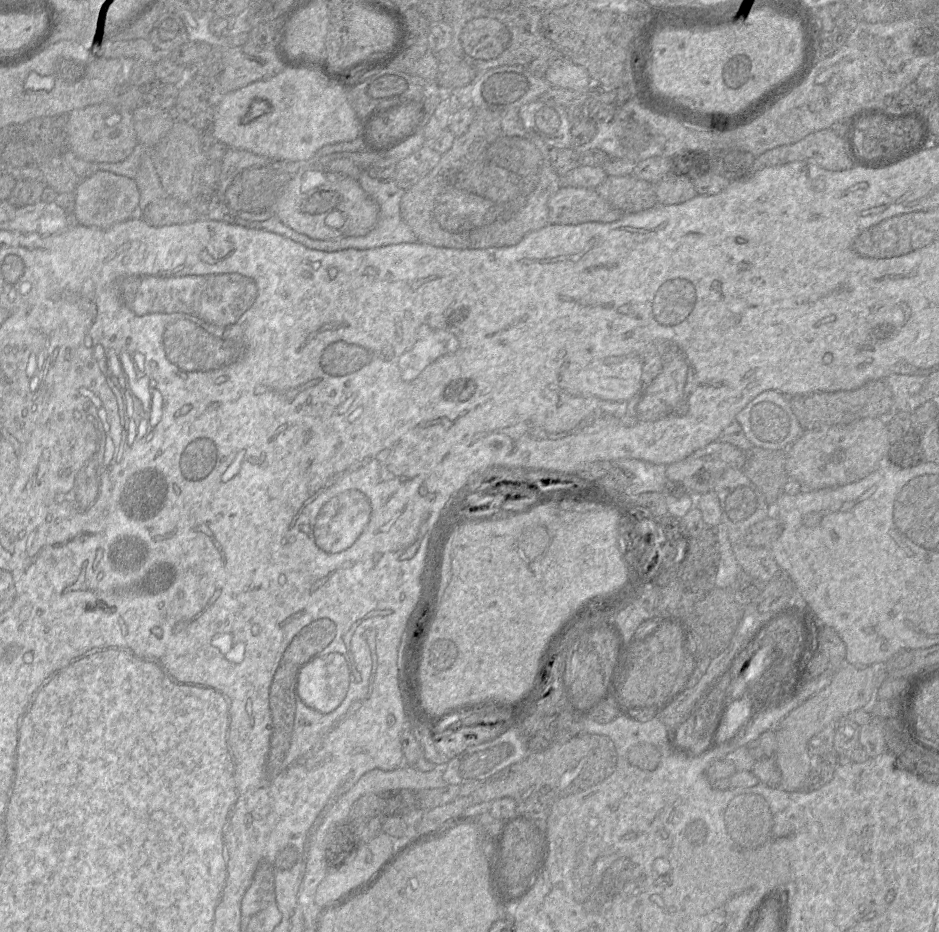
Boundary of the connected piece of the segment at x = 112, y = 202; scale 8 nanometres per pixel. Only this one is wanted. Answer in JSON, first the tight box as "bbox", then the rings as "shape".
{"bbox":[75,171,140,229],"shape":[[[98,171],[81,179],[75,191],[75,223],[98,229],[107,229],[138,215],[140,192],[134,179],[107,171]]]}

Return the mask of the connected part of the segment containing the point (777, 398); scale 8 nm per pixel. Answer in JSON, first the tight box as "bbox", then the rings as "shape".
{"bbox":[737,390,804,451],"shape":[[[767,390],[751,400],[737,415],[748,440],[759,448],[786,451],[804,432],[792,412],[790,397],[776,390]]]}

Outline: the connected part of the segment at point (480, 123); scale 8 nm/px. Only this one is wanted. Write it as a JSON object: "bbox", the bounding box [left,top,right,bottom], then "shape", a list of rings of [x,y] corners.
{"bbox":[400,109,560,249],"shape":[[[476,109],[476,116],[467,131],[456,137],[452,147],[441,155],[440,162],[415,185],[405,191],[400,202],[400,214],[416,235],[418,242],[444,248],[482,249],[512,246],[528,233],[541,229],[549,223],[549,200],[560,189],[560,176],[550,161],[550,147],[535,133],[525,128],[518,109]]]}

